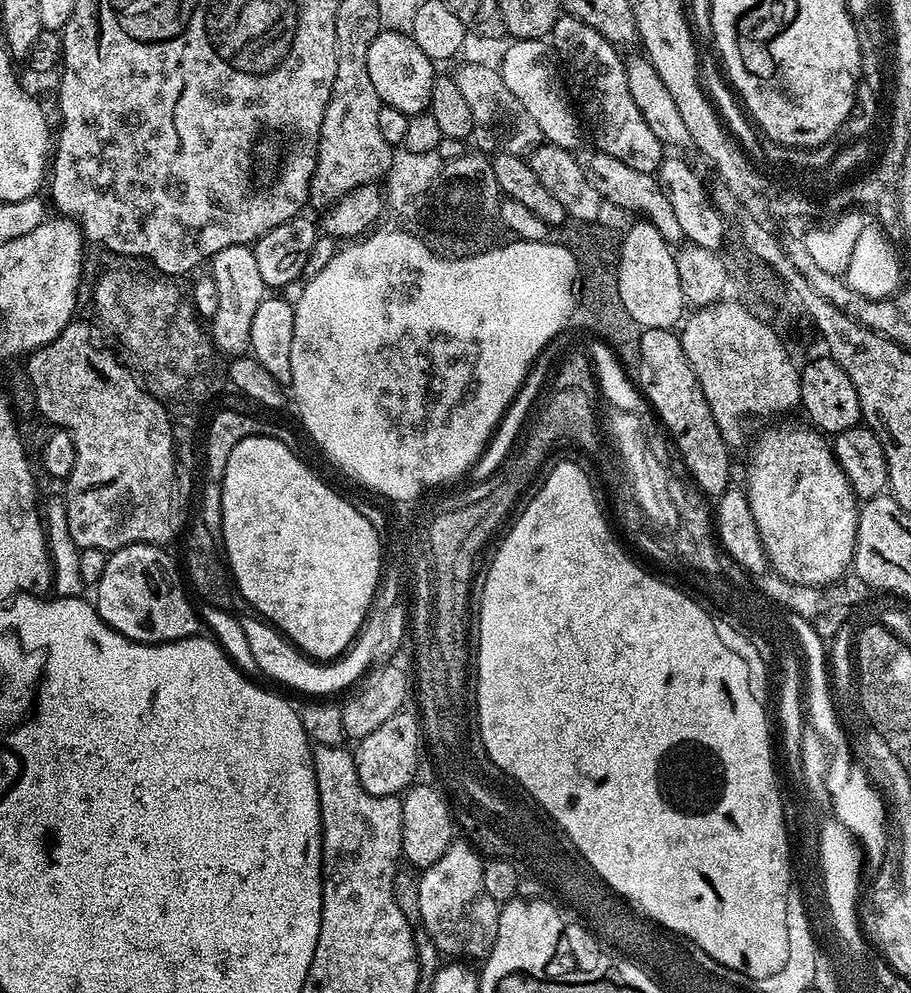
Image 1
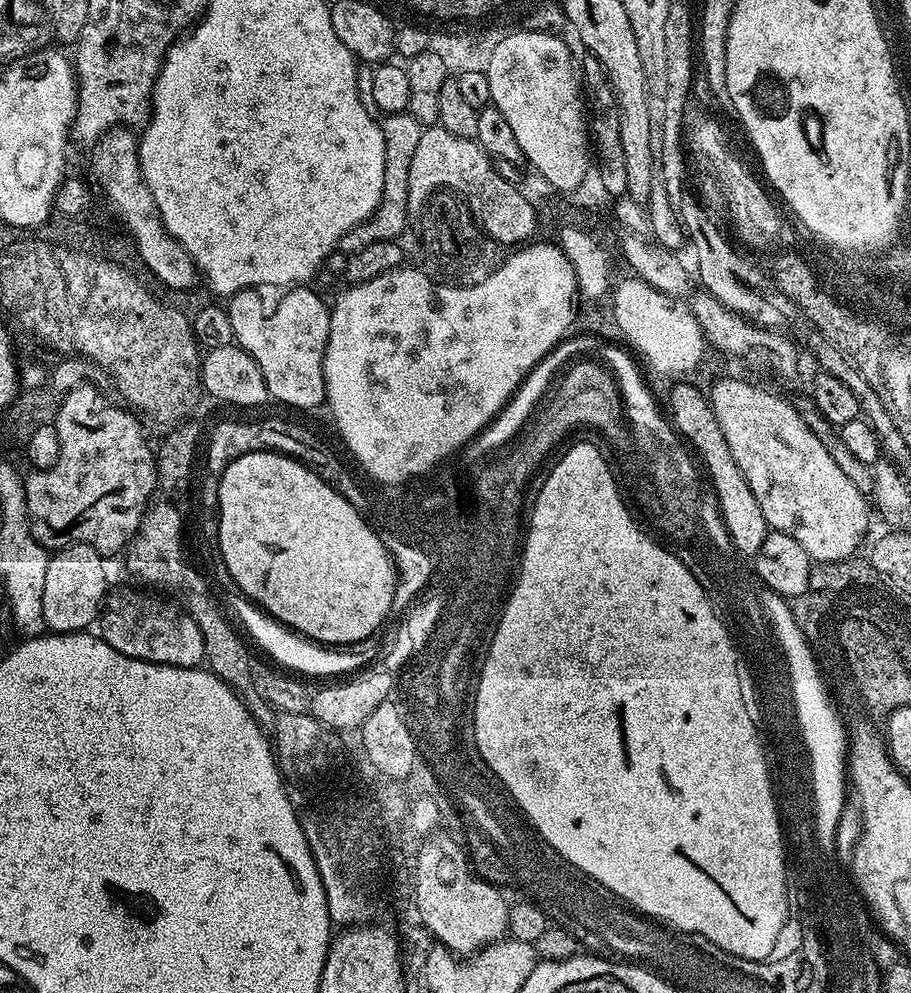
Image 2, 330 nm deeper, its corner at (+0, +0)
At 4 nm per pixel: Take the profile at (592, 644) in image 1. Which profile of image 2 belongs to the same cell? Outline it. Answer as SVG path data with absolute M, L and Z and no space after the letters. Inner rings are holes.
M556 465L554 474L543 477L540 493L536 496L536 505L530 508L530 523L526 529L526 539L523 541L524 559L520 562L518 579L505 603L504 613L496 633L489 646L488 656L482 666L480 681L477 684L475 712L473 725L476 727L476 745L482 758L490 766L496 768L499 776L504 776L506 790L519 798L520 804L528 808L530 822L538 825L538 831L544 832L544 837L552 840L552 845L560 848L562 858L575 862L578 870L592 872L592 876L604 880L629 905L640 904L637 913L642 910L658 913L660 918L678 921L678 926L684 931L690 931L699 936L705 936L714 946L728 951L732 955L744 959L766 961L768 948L772 948L772 940L776 936L776 928L780 928L780 920L784 920L784 887L780 873L780 840L776 840L776 816L772 816L772 800L768 800L768 780L764 780L764 764L760 764L760 748L756 748L756 736L752 736L752 724L748 724L748 716L744 716L744 704L740 704L740 688L736 688L736 668L732 668L732 648L729 648L729 638L726 638L724 624L712 609L707 593L704 592L694 574L679 560L675 551L669 550L663 543L655 544L647 531L641 525L627 520L624 511L618 510L618 501L610 490L607 478L600 480L556 480L560 476L560 468Z

